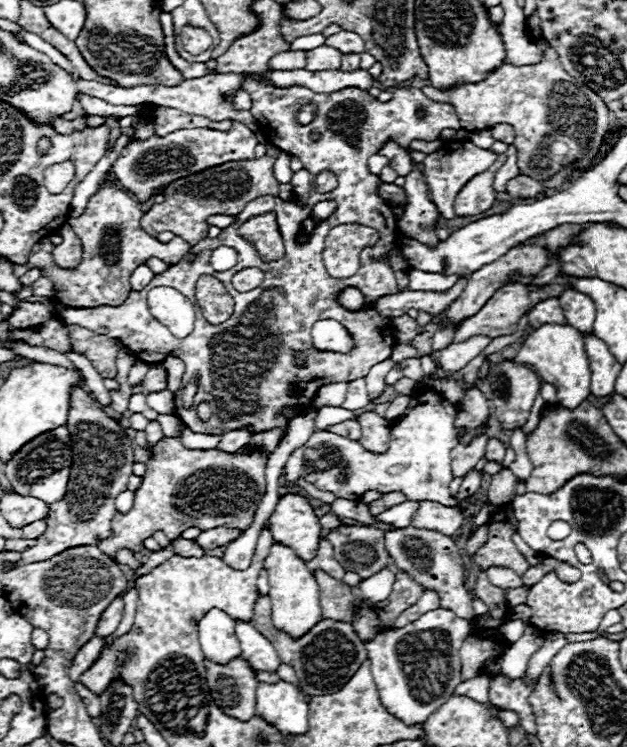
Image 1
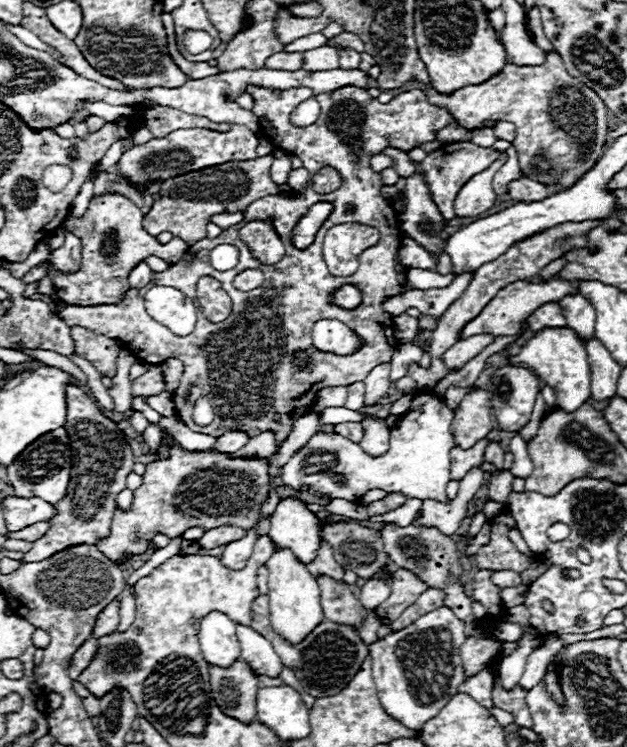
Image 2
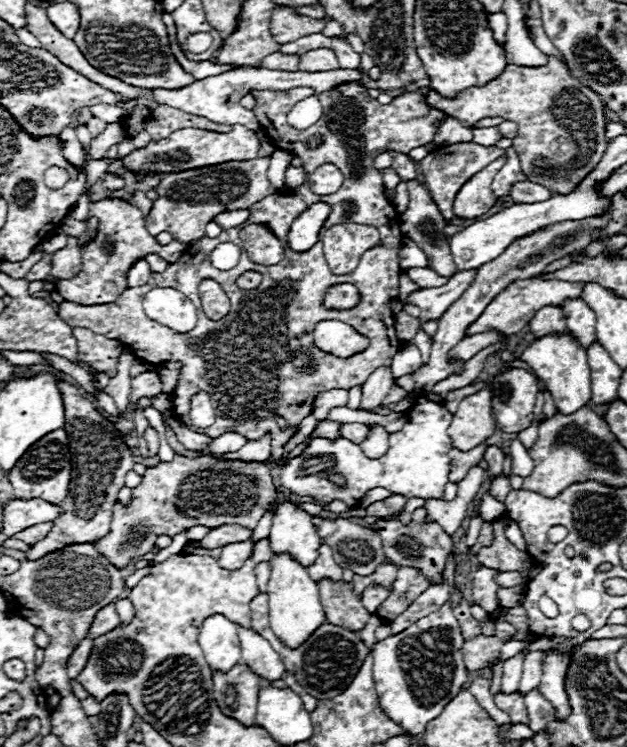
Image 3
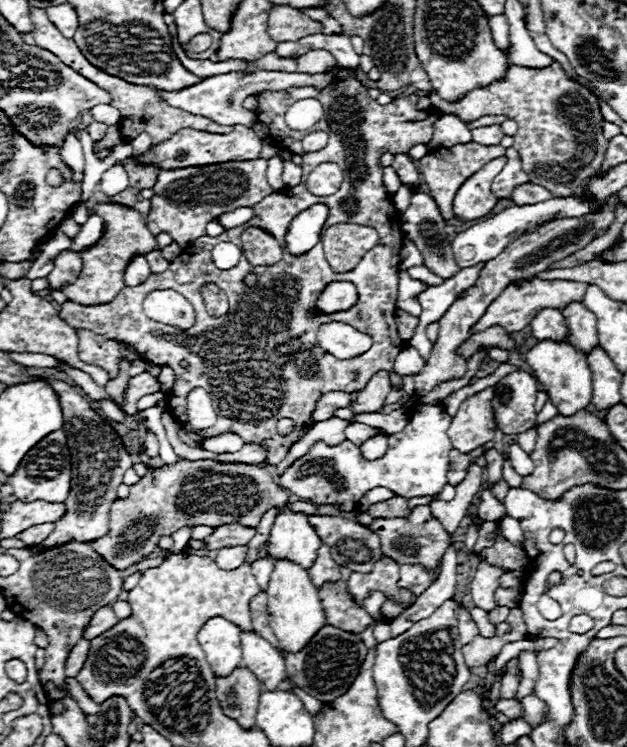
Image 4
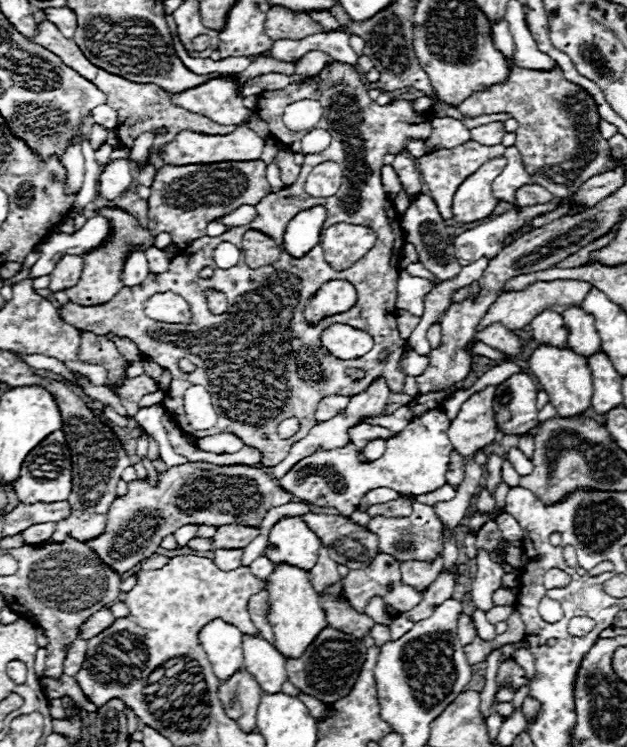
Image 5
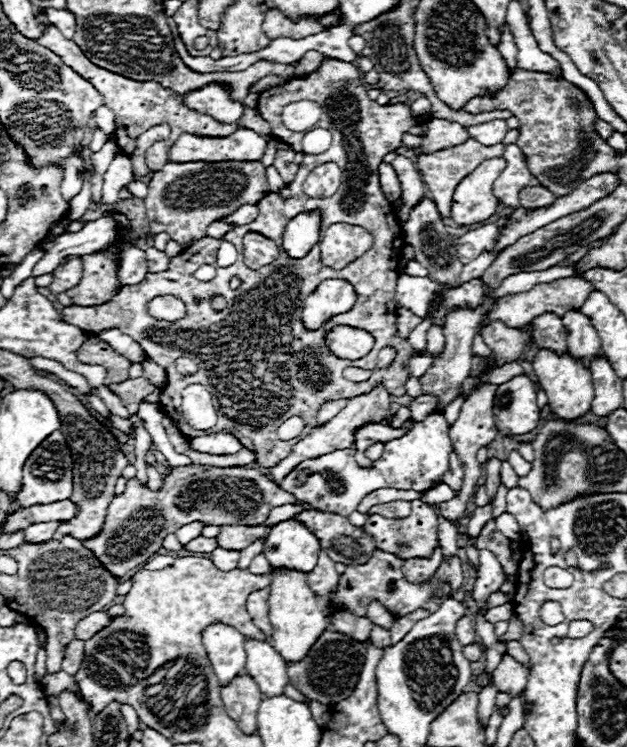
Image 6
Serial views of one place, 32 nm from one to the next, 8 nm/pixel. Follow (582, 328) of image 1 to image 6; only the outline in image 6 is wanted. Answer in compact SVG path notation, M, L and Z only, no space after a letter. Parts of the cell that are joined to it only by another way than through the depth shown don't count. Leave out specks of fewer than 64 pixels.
M576 310L576 312L566 312L562 322L564 322L564 328L568 330L568 336L566 336L568 352L574 358L582 360L584 368L590 368L590 362L596 356L600 356L600 338L594 326L590 324L590 318Z

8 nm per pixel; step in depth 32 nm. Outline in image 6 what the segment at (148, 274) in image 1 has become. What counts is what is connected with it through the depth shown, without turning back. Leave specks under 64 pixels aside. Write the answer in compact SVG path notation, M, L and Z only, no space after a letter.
M122 248L118 254L118 278L126 284L138 284L148 272L146 254L140 248Z

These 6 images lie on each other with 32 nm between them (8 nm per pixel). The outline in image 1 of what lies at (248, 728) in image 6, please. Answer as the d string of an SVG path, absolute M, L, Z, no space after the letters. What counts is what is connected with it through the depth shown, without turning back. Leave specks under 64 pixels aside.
M242 658L232 660L230 664L210 664L204 660L208 670L208 684L214 702L222 708L224 714L234 716L242 722L256 716L256 688L258 678L250 664Z

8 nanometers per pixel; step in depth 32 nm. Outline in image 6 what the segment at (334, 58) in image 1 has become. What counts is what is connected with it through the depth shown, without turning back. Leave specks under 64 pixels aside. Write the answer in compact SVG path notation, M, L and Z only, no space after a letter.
M306 52L306 54L296 62L296 76L306 76L306 74L314 72L314 70L322 64L324 58L326 58L326 56L322 56L320 52Z

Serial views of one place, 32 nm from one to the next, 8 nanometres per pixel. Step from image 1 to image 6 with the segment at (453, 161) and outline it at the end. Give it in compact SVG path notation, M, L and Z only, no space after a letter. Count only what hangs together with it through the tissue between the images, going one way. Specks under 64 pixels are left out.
M468 138L464 144L460 146L452 146L452 148L444 148L438 150L434 154L422 154L418 156L416 168L422 174L422 180L426 184L426 190L430 192L438 212L442 216L450 216L450 204L452 204L452 194L454 188L458 186L458 182L462 180L462 176L466 176L466 172L472 172L478 164L482 164L482 160L490 160L492 156L502 156L502 144L494 144L494 146L484 146L478 140Z

